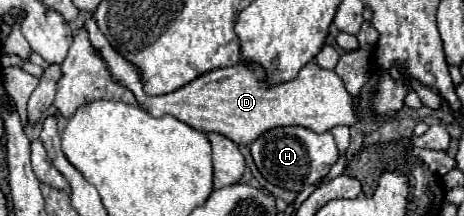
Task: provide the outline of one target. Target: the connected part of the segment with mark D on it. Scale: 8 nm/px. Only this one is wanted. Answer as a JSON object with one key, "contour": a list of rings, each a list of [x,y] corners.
{"contour":[[[93,17],[85,21],[85,27],[89,31],[89,39],[93,47],[109,63],[109,71],[113,79],[129,87],[135,93],[139,105],[147,109],[153,117],[173,115],[201,133],[215,131],[225,135],[237,145],[251,145],[259,135],[263,135],[265,131],[273,127],[301,125],[315,133],[325,133],[337,125],[351,127],[361,119],[361,107],[353,105],[357,97],[353,97],[345,89],[343,79],[335,71],[321,69],[313,61],[309,61],[293,81],[279,83],[279,85],[269,85],[265,81],[265,71],[263,67],[259,67],[259,63],[239,61],[237,65],[231,65],[231,67],[219,67],[219,69],[207,71],[199,75],[195,81],[179,87],[173,93],[149,97],[143,91],[143,83],[141,83],[137,67],[127,63],[121,55],[113,51],[113,47],[107,43],[105,35],[99,31]]]}

